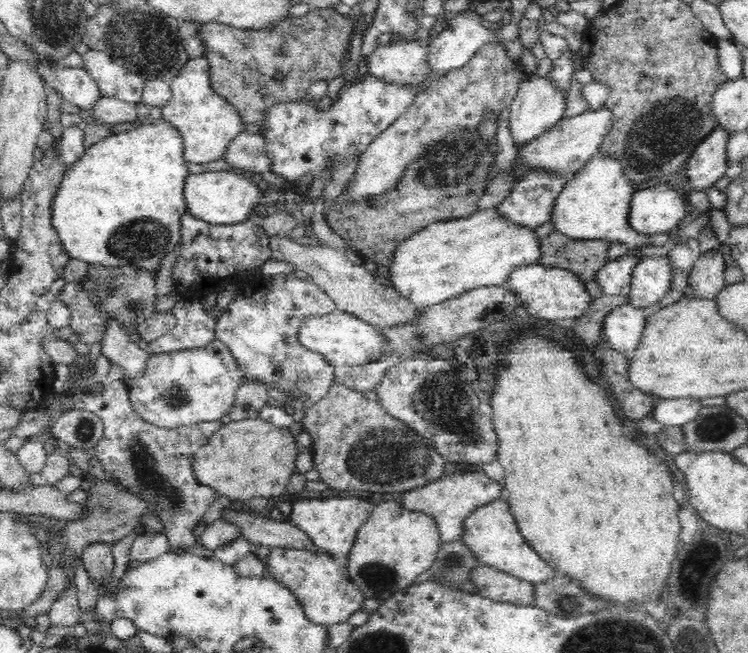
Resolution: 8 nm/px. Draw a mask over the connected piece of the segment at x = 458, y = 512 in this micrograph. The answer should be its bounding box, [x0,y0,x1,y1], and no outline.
[402,470,504,541]

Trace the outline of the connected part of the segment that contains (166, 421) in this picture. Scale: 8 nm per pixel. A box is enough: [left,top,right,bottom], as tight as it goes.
[128,338,247,428]

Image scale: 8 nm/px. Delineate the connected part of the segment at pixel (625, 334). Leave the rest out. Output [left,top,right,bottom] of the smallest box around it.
[604,304,646,355]

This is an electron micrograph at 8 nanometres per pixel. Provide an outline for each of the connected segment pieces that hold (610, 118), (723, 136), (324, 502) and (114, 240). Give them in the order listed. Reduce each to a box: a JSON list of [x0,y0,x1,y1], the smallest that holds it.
[[518,108,616,181],[688,127,732,190],[288,497,374,561],[54,122,190,271]]

